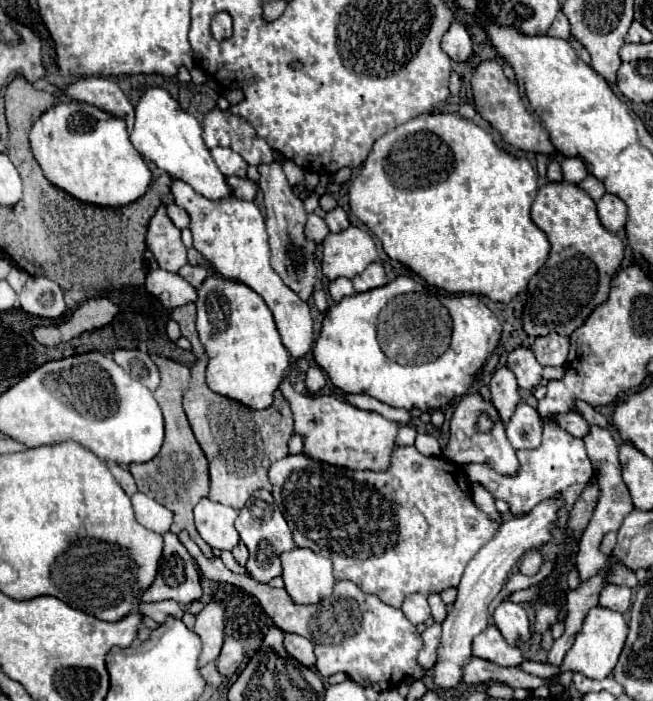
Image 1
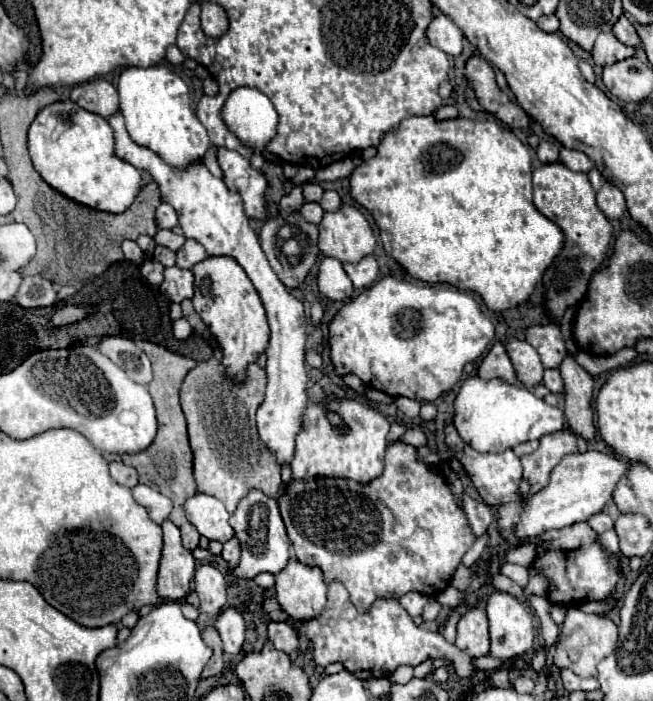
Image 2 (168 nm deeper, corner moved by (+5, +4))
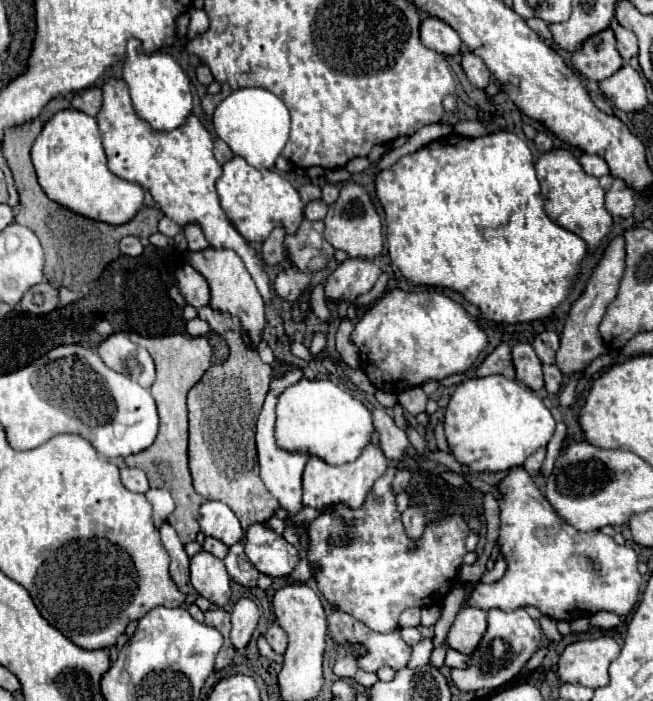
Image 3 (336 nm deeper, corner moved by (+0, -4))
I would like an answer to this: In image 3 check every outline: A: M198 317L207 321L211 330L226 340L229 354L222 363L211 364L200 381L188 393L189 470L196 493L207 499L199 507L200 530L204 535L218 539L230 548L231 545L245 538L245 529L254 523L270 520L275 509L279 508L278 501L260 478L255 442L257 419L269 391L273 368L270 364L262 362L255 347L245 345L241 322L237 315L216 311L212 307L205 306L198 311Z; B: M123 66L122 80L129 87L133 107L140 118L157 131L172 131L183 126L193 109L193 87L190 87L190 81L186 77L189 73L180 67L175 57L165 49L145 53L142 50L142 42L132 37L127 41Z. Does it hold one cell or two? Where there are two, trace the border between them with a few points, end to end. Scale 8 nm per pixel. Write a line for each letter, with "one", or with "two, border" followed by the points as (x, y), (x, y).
A: two, border (207, 500), (212, 499), (223, 502), (231, 510), (244, 530)
B: one

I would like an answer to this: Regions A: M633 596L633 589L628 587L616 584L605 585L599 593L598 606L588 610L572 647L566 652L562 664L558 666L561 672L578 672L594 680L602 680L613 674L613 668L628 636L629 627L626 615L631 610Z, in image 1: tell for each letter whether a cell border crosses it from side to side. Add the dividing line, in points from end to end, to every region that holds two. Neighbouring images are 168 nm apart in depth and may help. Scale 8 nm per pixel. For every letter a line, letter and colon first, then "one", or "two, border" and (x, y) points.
A: two, border (598, 606), (616, 610), (625, 615)

